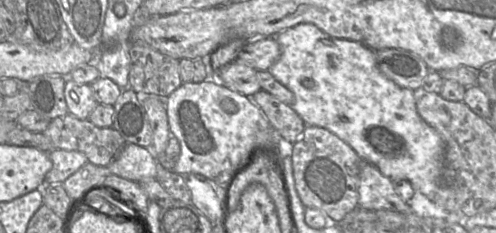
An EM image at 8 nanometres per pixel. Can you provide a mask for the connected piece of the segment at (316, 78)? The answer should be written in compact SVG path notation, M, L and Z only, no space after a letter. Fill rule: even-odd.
M301 23L275 36L281 54L268 72L294 94L291 105L308 126L325 128L349 144L358 156L394 180L407 180L414 190L435 201L444 166L445 142L417 112L417 93L399 87L378 68L375 51L359 42L332 37L311 23Z

